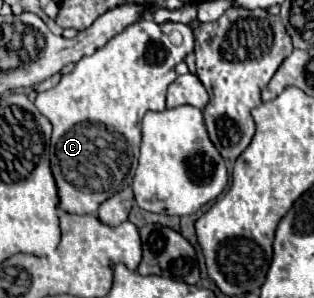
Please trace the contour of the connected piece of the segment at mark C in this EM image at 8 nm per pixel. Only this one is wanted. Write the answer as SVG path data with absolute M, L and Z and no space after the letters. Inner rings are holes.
M143 18L131 24L131 28L125 28L119 36L111 38L91 56L81 58L71 74L61 76L57 86L37 94L37 110L53 124L51 170L59 188L61 210L73 214L95 214L99 204L107 200L107 196L113 196L125 186L131 186L139 158L141 120L149 110L165 110L167 86L177 78L175 66L193 50L193 42L193 30L187 24L155 24L151 18ZM115 132L121 134L125 140L115 140Z

